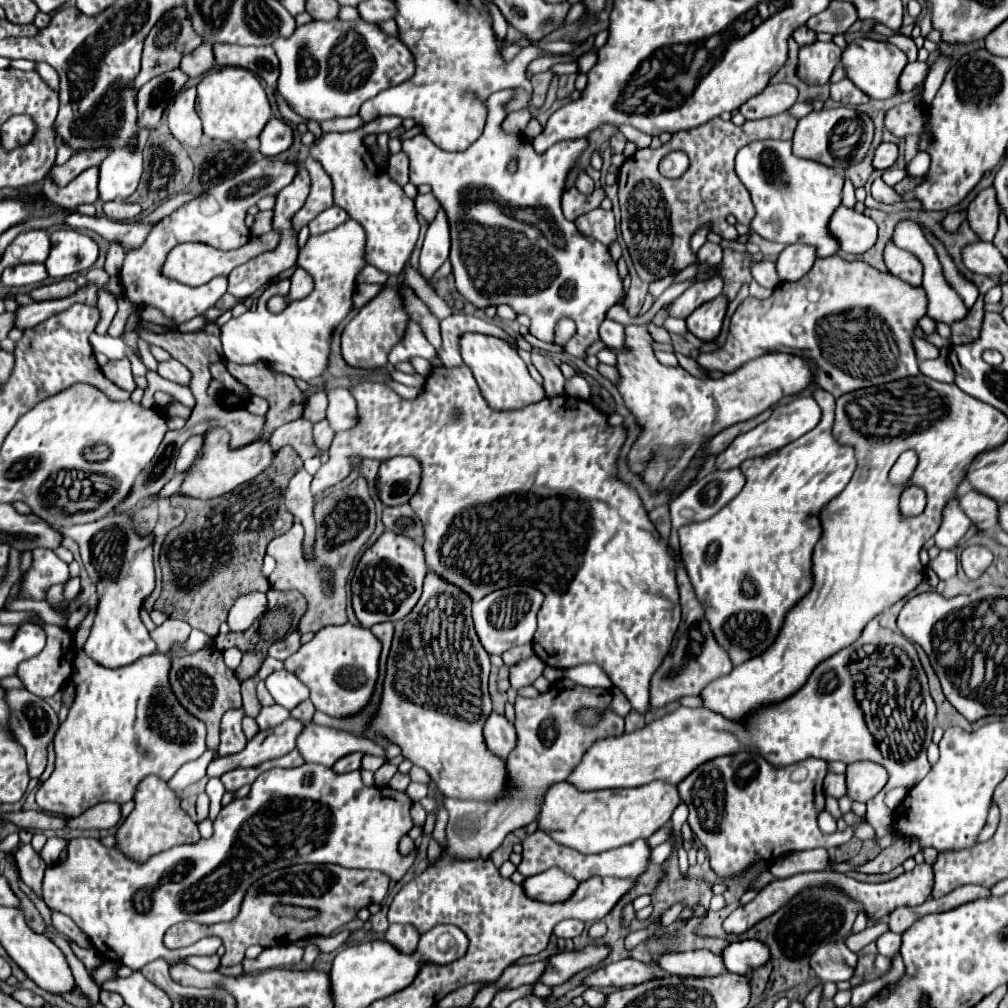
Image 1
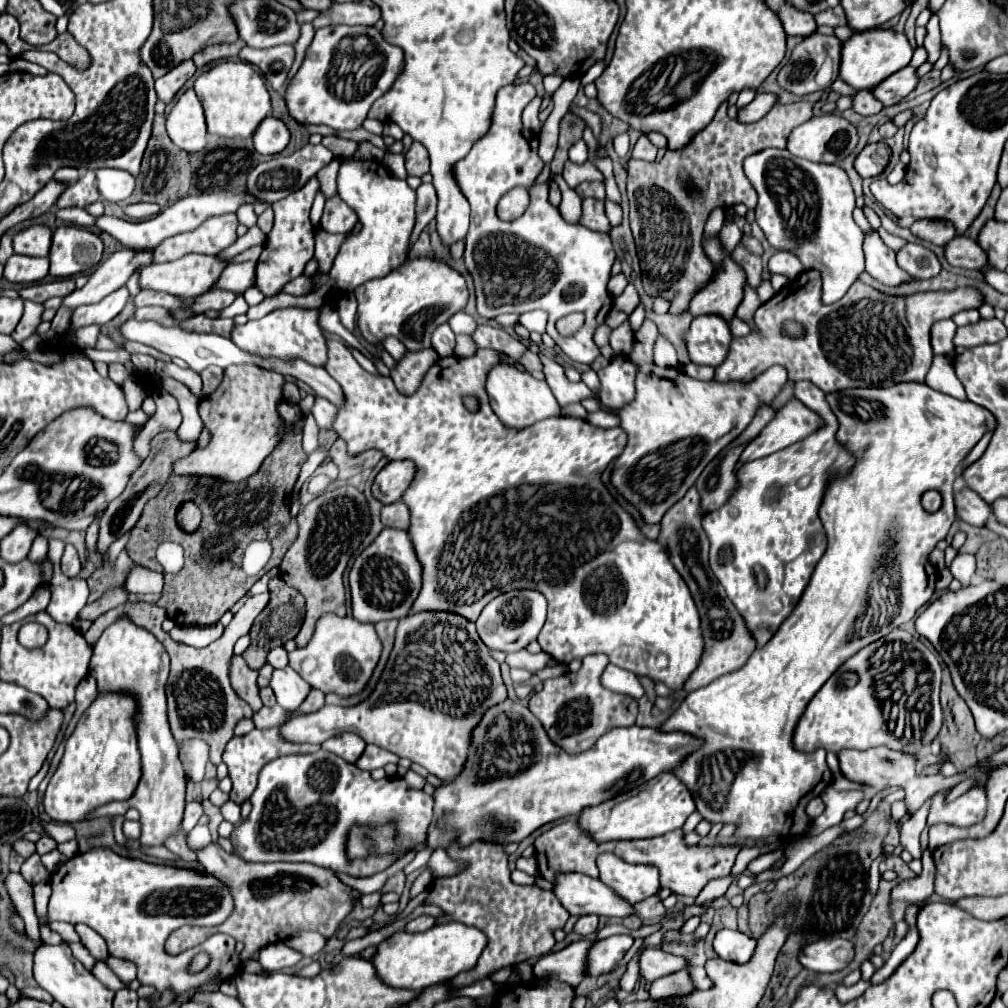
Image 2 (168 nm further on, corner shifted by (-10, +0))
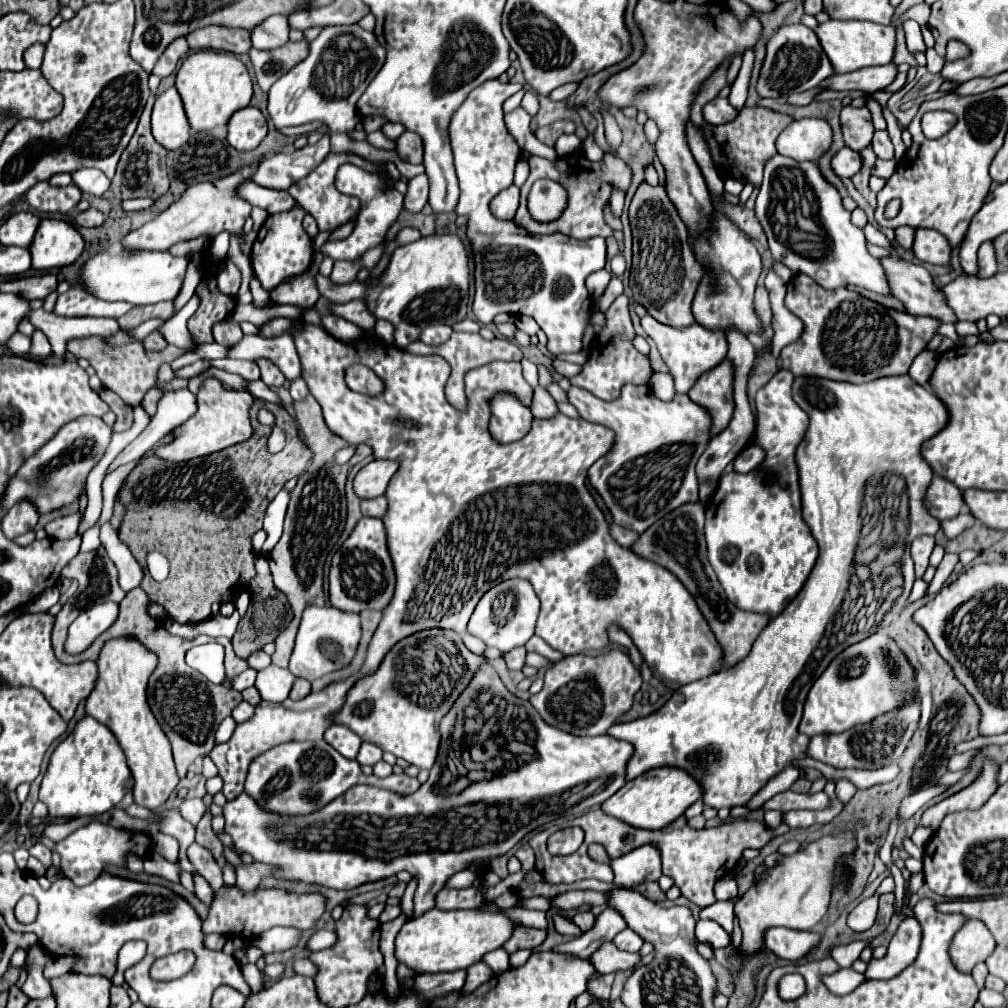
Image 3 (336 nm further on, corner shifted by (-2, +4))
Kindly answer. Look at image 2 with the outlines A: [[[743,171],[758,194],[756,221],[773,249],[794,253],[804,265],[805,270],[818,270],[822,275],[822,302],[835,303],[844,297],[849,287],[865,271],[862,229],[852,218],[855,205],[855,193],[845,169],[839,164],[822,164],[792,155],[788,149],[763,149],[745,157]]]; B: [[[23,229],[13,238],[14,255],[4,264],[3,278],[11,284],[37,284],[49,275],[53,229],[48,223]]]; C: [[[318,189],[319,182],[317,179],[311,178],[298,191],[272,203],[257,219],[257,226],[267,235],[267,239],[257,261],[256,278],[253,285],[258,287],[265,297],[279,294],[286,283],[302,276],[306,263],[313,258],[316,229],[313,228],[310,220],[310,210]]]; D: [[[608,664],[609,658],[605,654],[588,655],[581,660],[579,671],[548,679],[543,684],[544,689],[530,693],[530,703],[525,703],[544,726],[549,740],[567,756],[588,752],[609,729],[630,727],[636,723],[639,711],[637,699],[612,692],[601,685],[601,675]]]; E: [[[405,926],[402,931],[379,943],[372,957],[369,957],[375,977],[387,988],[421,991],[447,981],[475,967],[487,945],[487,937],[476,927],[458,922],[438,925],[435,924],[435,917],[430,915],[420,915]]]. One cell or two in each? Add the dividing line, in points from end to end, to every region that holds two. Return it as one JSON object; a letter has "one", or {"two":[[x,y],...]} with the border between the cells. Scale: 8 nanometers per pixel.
{"A":"one","B":{"two":[[15,254],[32,256],[48,258]]},"C":{"two":[[270,205],[272,210],[272,227],[267,235]]},"D":"one","E":{"two":[[435,924],[423,932],[402,930]]}}

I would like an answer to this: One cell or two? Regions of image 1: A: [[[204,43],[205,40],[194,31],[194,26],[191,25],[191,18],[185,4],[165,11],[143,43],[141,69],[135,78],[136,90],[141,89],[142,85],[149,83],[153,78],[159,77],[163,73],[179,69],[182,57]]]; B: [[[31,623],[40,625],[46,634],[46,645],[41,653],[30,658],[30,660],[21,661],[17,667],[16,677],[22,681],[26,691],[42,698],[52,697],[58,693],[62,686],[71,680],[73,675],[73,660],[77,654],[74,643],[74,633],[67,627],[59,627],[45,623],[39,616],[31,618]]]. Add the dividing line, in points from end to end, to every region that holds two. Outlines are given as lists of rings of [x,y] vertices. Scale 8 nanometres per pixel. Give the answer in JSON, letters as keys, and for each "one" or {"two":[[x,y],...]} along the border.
{"A":"one","B":"one"}

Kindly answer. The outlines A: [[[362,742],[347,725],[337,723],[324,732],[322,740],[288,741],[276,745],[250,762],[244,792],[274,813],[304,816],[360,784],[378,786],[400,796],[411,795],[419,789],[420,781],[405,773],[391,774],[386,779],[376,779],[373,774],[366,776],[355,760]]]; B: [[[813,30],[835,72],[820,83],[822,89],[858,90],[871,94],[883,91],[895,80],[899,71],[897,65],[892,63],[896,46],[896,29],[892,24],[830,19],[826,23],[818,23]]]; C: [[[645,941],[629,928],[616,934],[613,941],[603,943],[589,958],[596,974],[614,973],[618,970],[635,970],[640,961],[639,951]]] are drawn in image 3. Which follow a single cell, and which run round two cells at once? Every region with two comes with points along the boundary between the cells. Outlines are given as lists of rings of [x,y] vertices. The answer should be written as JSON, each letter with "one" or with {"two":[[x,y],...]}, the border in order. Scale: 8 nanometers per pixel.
{"A":{"two":[[323,739],[344,756],[354,760]]},"B":{"two":[[891,62],[863,66],[848,72],[835,72]]},"C":{"two":[[613,941],[617,948],[637,954]]}}

